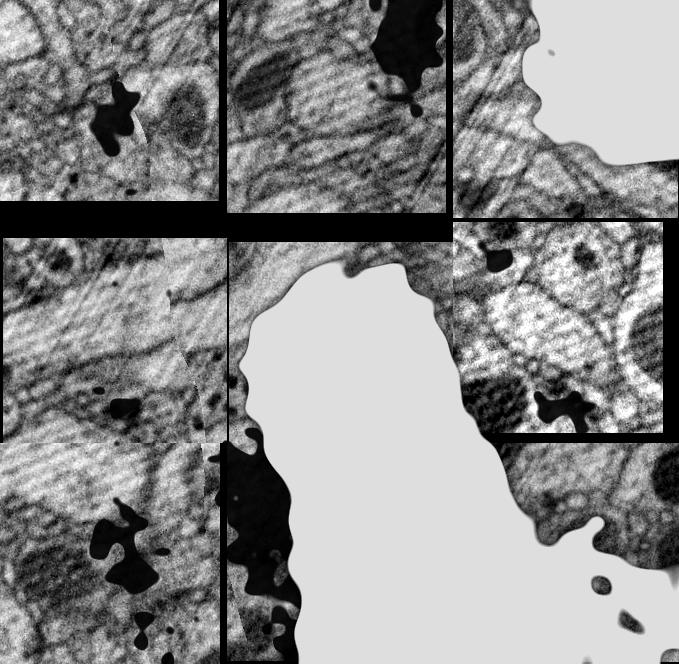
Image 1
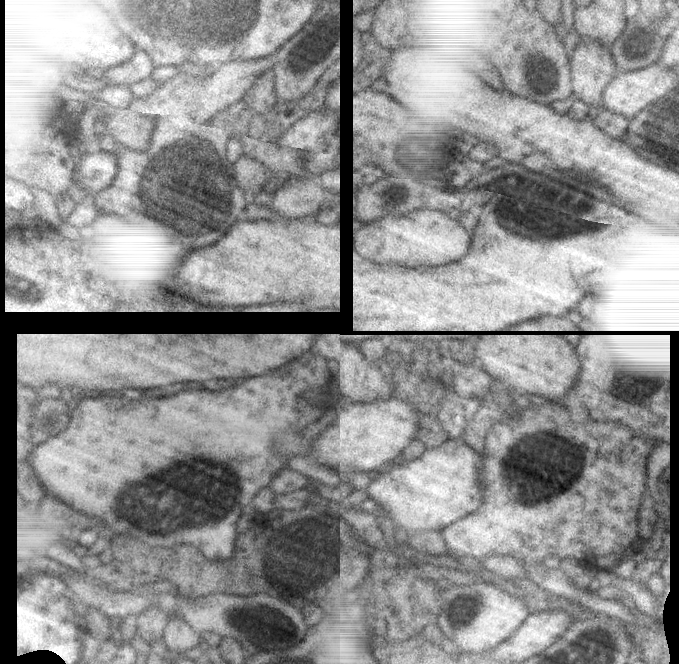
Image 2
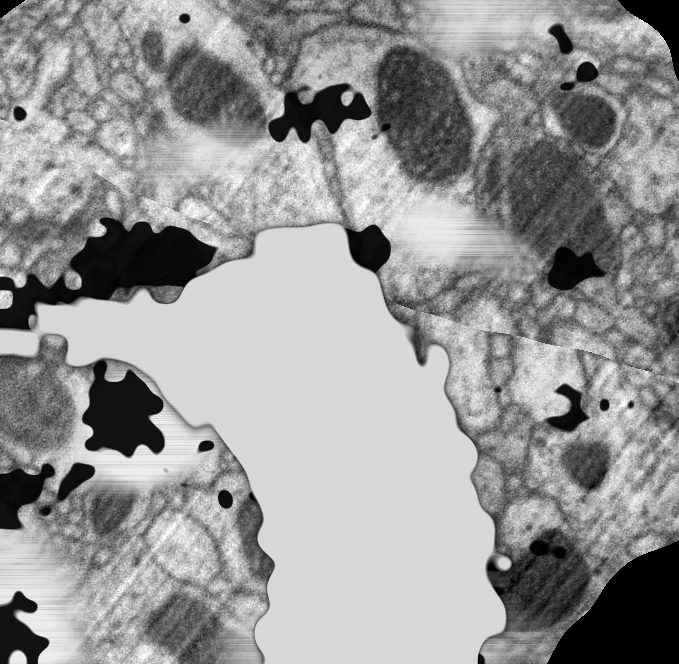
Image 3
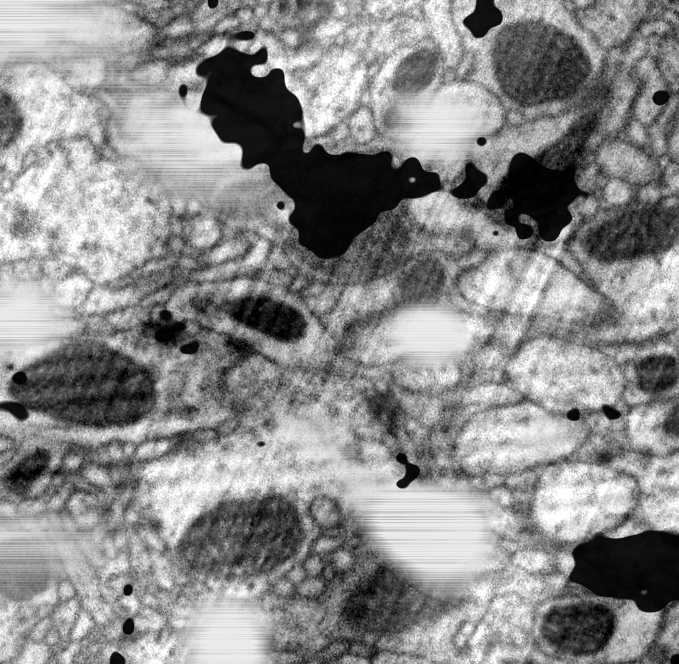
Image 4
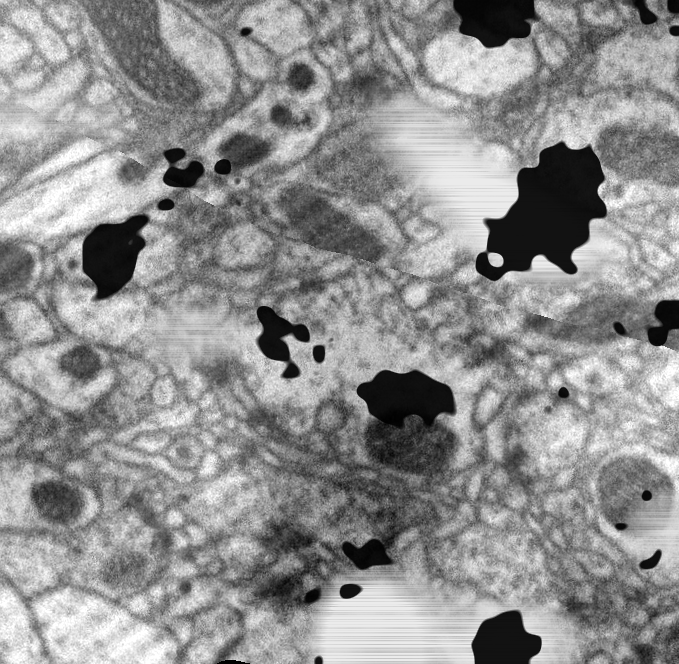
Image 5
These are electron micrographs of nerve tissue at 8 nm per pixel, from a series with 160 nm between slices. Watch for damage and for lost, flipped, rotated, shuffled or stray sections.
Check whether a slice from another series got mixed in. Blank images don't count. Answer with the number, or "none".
none

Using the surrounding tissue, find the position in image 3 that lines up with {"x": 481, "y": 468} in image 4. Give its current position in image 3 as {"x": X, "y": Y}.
{"x": 468, "y": 343}

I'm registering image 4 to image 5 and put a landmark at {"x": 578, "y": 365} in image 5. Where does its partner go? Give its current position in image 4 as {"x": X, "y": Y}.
{"x": 83, "y": 442}

